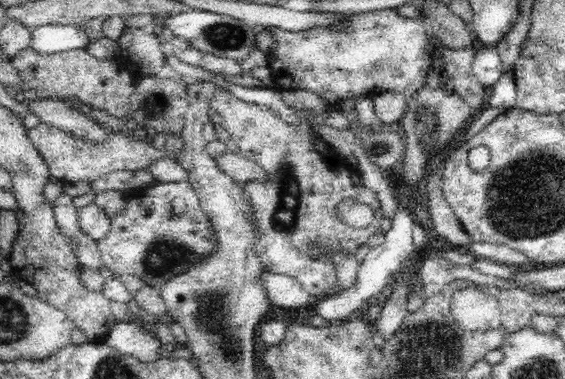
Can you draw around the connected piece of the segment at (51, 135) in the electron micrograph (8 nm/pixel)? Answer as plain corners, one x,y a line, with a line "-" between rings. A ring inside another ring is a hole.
39,123
29,131
29,141
35,145
35,151
39,151
45,157
45,163
49,167
51,179
61,179
65,183
75,183
75,181
97,181
105,173
111,171
139,171
147,169
153,161
157,159
169,159
177,161
177,155
183,149
183,141
177,135
169,135
169,139
163,141
153,141
149,145
135,141
133,135
127,133
111,133
103,143
93,145
83,139
71,137
67,131

